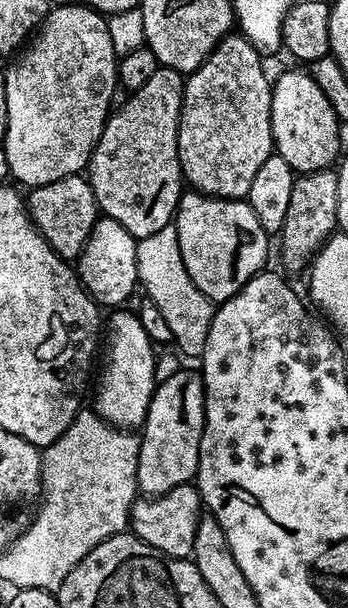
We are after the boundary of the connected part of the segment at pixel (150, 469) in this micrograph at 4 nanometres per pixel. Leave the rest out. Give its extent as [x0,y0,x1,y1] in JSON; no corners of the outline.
[137,367,204,497]

